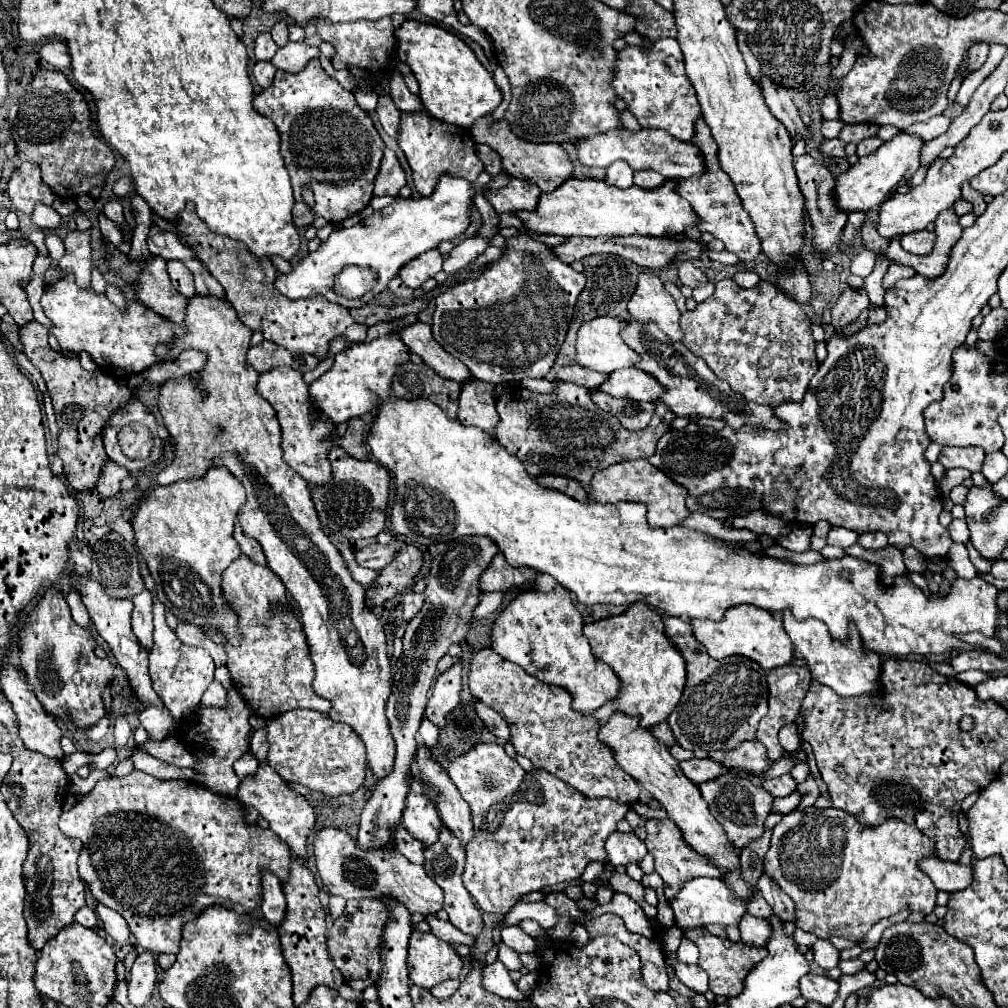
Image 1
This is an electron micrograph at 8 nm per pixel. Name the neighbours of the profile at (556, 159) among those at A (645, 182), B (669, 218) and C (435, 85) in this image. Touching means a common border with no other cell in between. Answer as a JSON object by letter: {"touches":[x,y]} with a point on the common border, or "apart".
{"A":"apart","B":{"touches":[557,186]},"C":{"touches":[477,118]}}

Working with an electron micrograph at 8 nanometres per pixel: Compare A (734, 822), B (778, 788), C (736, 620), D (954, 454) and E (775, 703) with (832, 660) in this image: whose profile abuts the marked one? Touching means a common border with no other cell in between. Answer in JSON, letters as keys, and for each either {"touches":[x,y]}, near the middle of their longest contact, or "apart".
{"A":"apart","B":"apart","C":{"touches":[786,632]},"D":"apart","E":{"touches":[810,672]}}

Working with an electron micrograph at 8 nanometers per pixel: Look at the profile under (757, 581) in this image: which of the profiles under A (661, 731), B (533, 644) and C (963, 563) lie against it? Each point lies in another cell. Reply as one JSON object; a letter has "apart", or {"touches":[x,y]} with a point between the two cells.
{"A":"apart","B":{"touches":[565,587]},"C":{"touches":[967,579]}}

